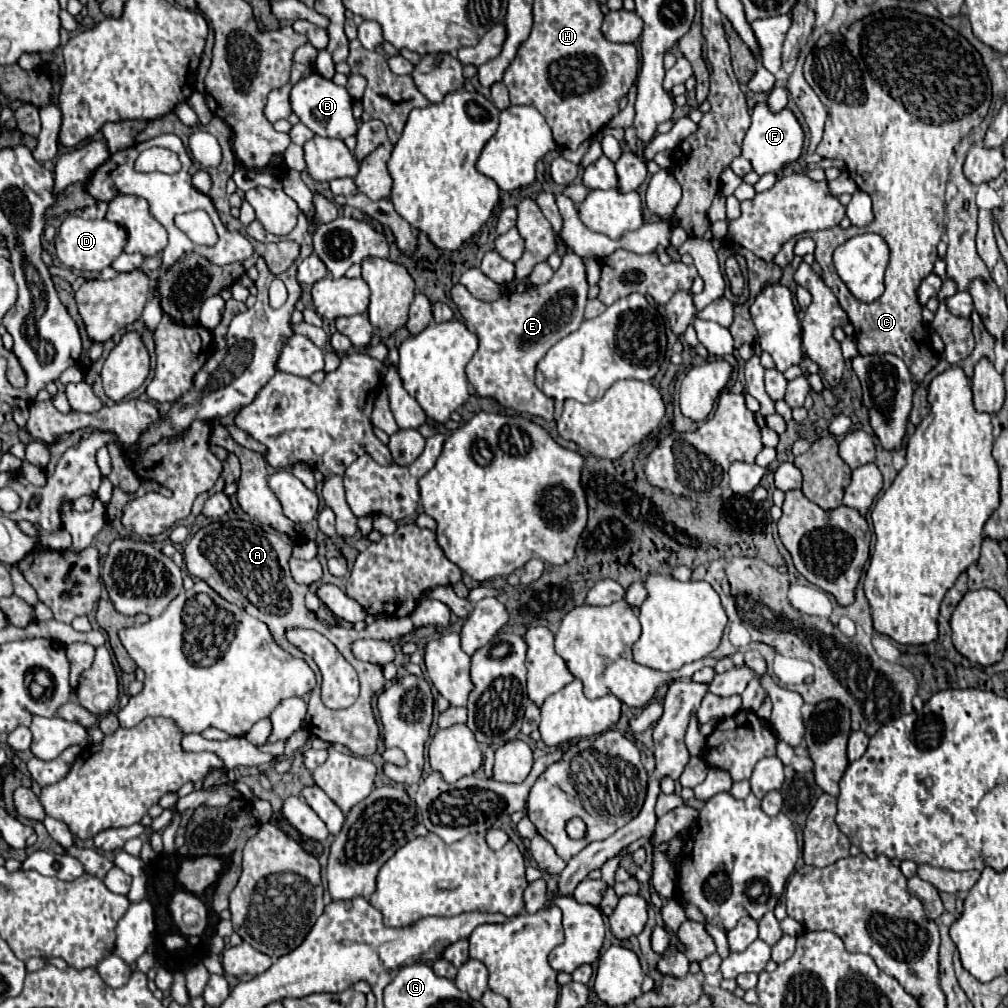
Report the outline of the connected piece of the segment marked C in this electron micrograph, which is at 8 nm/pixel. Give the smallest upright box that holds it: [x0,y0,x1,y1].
[774,9,992,385]

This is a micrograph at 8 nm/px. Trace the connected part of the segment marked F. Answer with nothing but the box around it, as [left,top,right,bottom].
[742,101,804,175]

